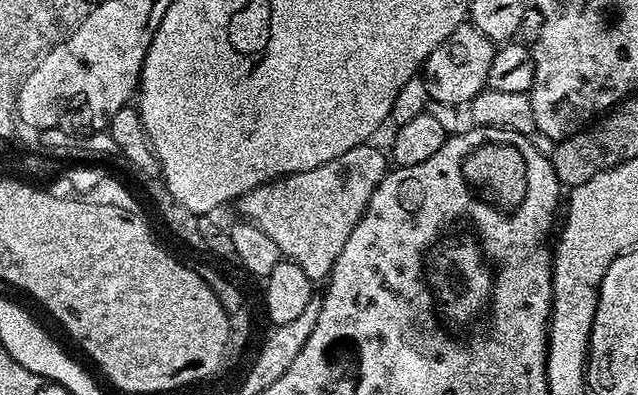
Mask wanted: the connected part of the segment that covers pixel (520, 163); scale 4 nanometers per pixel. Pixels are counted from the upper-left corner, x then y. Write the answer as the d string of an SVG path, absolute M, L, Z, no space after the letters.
M475 125L475 147L459 159L459 175L465 185L465 209L473 221L479 219L483 211L493 211L497 217L513 217L517 207L521 207L525 191L529 191L525 155L521 147L509 141L509 133L507 139L499 133L499 127L497 133L493 133L493 127Z

